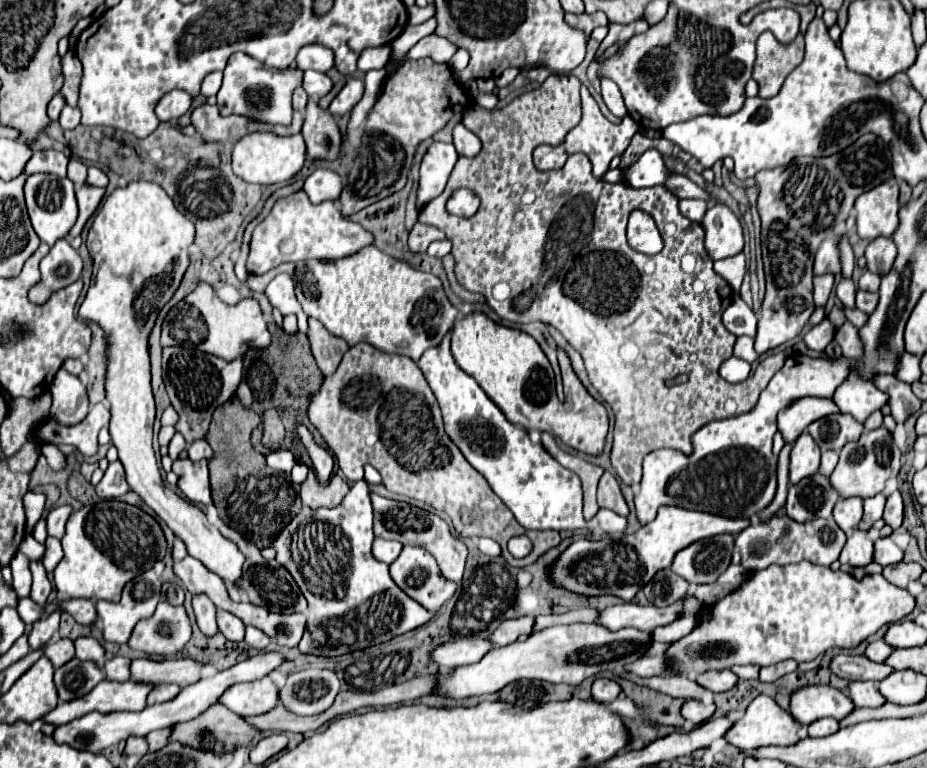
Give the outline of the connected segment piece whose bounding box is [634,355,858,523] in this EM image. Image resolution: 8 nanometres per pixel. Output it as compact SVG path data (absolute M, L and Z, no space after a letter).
M794 355L790 357L784 367L772 377L768 387L762 391L758 405L744 415L722 419L708 423L700 427L692 435L692 453L684 455L682 451L676 449L658 449L650 455L646 455L644 461L644 475L642 475L642 485L640 493L636 493L636 515L640 523L650 523L654 521L658 507L662 505L676 505L692 511L702 511L702 513L714 513L720 517L730 517L730 519L750 519L758 511L766 509L774 495L776 495L776 465L778 457L772 453L772 437L778 431L776 427L776 417L782 407L790 405L796 399L802 397L832 397L836 387L848 377L848 369L856 367L856 361L850 361L846 357L840 357L838 361L822 361L822 359L812 359L812 357L802 357Z

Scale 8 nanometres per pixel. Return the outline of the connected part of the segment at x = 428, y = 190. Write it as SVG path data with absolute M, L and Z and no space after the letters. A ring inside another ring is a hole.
M446 143L430 145L420 167L418 205L426 205L428 201L432 201L444 191L456 161L458 161L458 153L454 145L446 145Z

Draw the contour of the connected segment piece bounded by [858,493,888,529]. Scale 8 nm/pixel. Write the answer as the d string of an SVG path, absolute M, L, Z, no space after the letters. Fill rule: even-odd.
M878 493L878 495L874 495L874 497L864 499L864 517L862 517L858 529L870 529L878 519L882 519L886 499L888 499L888 497L886 497L884 493Z

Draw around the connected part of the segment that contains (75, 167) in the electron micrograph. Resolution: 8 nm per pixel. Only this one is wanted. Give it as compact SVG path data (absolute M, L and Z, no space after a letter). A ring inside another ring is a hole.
M72 159L68 165L68 179L74 185L82 185L86 183L86 177L88 177L88 165L82 163L80 159Z

